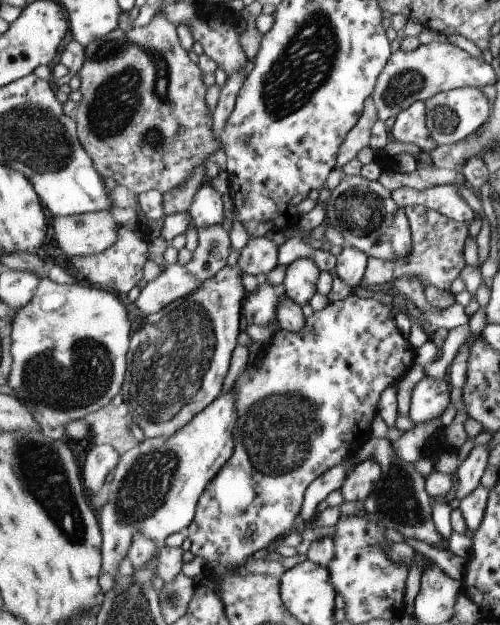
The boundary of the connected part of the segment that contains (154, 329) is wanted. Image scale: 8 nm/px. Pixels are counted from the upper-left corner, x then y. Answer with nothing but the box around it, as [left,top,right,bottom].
[121,264,249,438]

